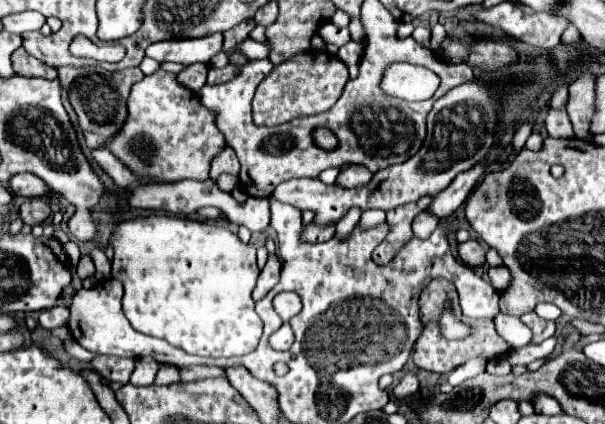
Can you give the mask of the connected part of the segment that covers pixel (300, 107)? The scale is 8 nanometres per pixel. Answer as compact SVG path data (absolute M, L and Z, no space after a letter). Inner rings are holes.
M313 49L311 53L297 53L297 57L275 65L273 71L259 83L252 101L253 121L262 126L275 127L295 117L323 113L341 97L347 81L347 67L335 55Z

